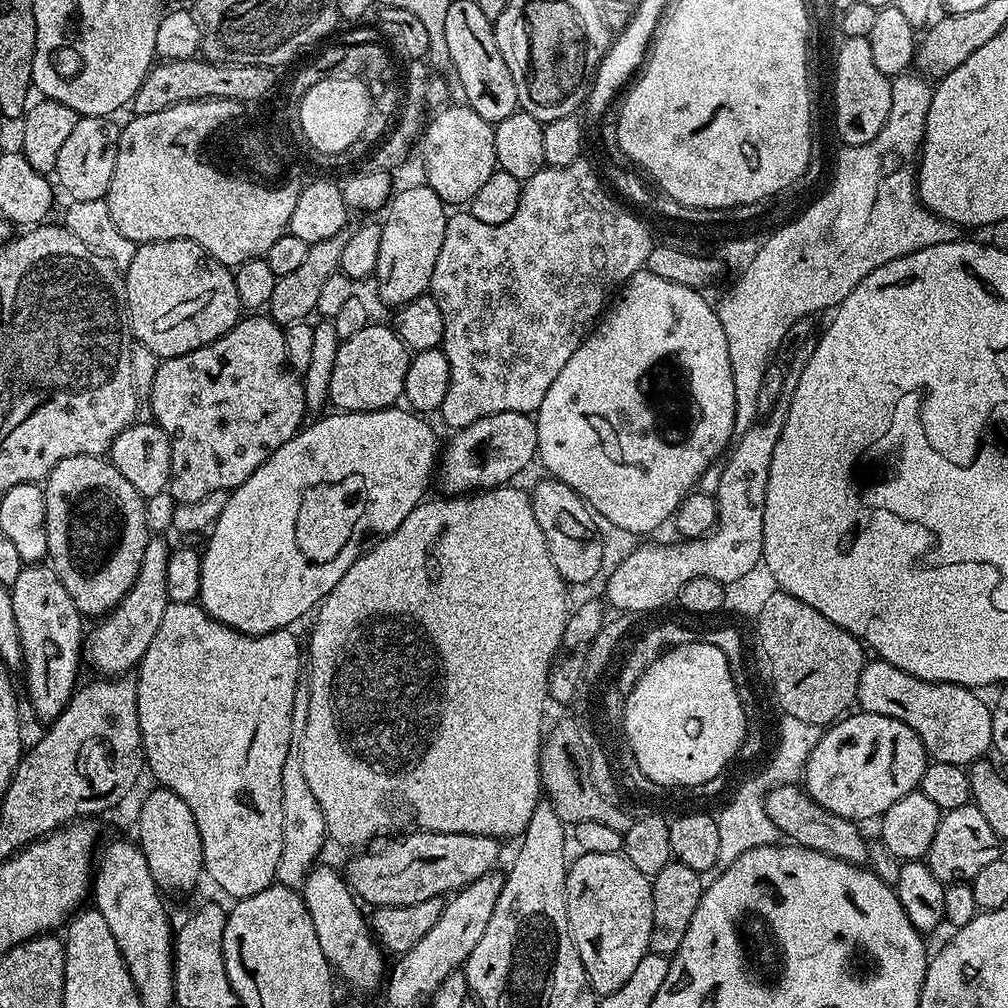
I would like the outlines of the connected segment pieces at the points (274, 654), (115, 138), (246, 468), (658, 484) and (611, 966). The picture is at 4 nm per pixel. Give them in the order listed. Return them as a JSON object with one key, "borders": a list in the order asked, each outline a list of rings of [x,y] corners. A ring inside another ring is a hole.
{"borders":[[[[199,603],[173,604],[166,606],[166,614],[153,640],[140,659],[138,673],[135,677],[138,694],[138,722],[144,743],[144,759],[147,771],[152,771],[155,783],[162,788],[169,788],[186,806],[190,806],[190,814],[194,814],[194,822],[198,826],[198,834],[202,838],[202,854],[204,855],[204,872],[225,892],[236,900],[258,894],[273,883],[278,870],[278,858],[282,855],[282,766],[286,766],[288,748],[294,743],[292,715],[294,714],[294,694],[296,685],[302,676],[302,644],[296,641],[295,631],[279,628],[261,636],[247,636],[237,628],[227,628],[213,616],[209,616]]],[[[81,116],[78,126],[70,133],[70,138],[62,145],[58,153],[58,162],[54,173],[55,179],[69,192],[72,200],[102,200],[107,197],[110,178],[114,174],[114,162],[118,158],[118,142],[120,141],[120,128],[112,125],[111,119],[102,116]]],[[[268,314],[245,315],[222,338],[185,356],[161,359],[156,366],[150,402],[154,421],[170,442],[170,491],[177,505],[198,502],[215,491],[228,492],[246,482],[305,423],[306,401],[301,377],[288,367],[284,328]]],[[[647,270],[636,272],[628,283],[619,289],[618,295],[611,301],[602,319],[585,336],[578,350],[570,354],[570,362],[562,366],[558,378],[554,378],[550,390],[546,390],[546,398],[542,398],[542,406],[538,406],[534,413],[538,434],[536,451],[539,463],[544,463],[544,468],[548,471],[545,473],[573,488],[595,515],[608,519],[622,530],[635,534],[650,531],[652,512],[658,511],[659,508],[669,508],[669,510],[679,508],[681,500],[699,485],[701,474],[713,467],[717,463],[716,459],[720,455],[723,457],[726,449],[733,443],[732,432],[737,431],[737,426],[730,350],[726,346],[726,330],[722,330],[722,322],[718,318],[715,307],[711,303],[708,305],[704,295],[703,291],[690,286],[678,286],[678,282],[666,282],[666,278],[658,278],[658,274],[653,272]]],[[[585,852],[577,857],[576,861],[573,859],[569,863],[566,878],[568,925],[572,931],[572,940],[582,958],[582,966],[588,975],[588,984],[597,997],[609,996],[631,978],[638,962],[642,962],[642,958],[650,950],[650,930],[654,926],[652,882],[620,852],[614,854]]]]}

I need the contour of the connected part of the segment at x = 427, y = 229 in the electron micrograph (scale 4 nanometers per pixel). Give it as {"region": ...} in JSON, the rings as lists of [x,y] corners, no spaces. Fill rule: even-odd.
{"region":[[[427,183],[417,188],[404,188],[391,197],[387,205],[388,221],[382,224],[382,243],[378,246],[378,262],[374,273],[376,292],[384,304],[399,306],[429,291],[434,274],[434,262],[438,262],[438,250],[442,250],[442,238],[446,234],[449,209],[434,194]]]}

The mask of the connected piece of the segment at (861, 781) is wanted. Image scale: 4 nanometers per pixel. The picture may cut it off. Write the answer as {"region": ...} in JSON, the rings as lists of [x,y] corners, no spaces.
{"region":[[[863,710],[857,713],[857,716],[845,715],[821,735],[805,764],[802,784],[812,800],[826,810],[847,820],[875,821],[883,816],[886,810],[890,810],[890,806],[894,806],[898,798],[906,798],[906,794],[919,789],[920,779],[930,762],[930,757],[925,752],[916,731],[906,726],[906,722],[898,722],[894,718]]]}

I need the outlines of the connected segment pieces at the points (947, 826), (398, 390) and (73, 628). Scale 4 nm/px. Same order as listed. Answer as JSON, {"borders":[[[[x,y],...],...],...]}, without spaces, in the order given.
{"borders":[[[[970,802],[966,806],[958,806],[958,810],[950,810],[941,815],[926,863],[930,871],[946,886],[971,882],[978,870],[983,870],[990,862],[1001,859],[1000,847],[1000,837],[994,834],[994,830],[990,830],[986,818],[982,818],[982,810],[978,810]]],[[[369,324],[351,338],[341,340],[334,370],[330,373],[328,400],[341,412],[373,412],[391,408],[404,395],[410,349],[398,338],[395,327]]],[[[37,562],[24,567],[22,574],[18,574],[18,582],[10,586],[10,591],[14,606],[14,622],[18,626],[20,645],[24,655],[22,673],[24,672],[24,684],[28,687],[28,700],[32,703],[32,712],[38,719],[51,722],[58,714],[62,714],[62,710],[70,702],[72,693],[78,687],[76,675],[80,672],[80,660],[82,664],[82,637],[86,632],[85,621],[80,611],[74,606],[74,598],[66,594],[66,586],[62,586],[58,574],[47,563]]]]}

